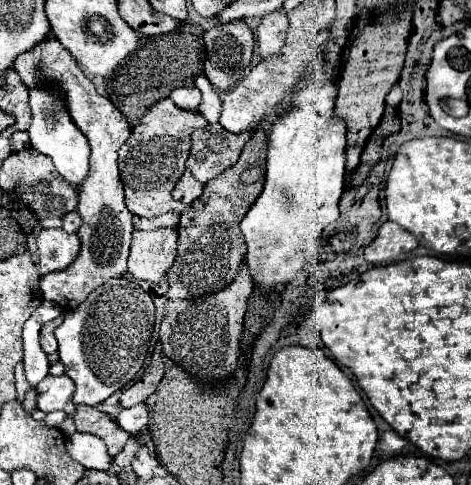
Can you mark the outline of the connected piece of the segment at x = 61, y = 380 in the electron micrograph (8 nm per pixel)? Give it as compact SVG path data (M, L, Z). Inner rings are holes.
M67 374L63 376L47 376L39 386L37 386L37 408L47 412L55 412L55 410L65 410L71 421L75 414L75 404L71 400L75 392L75 384L71 378L67 378Z

